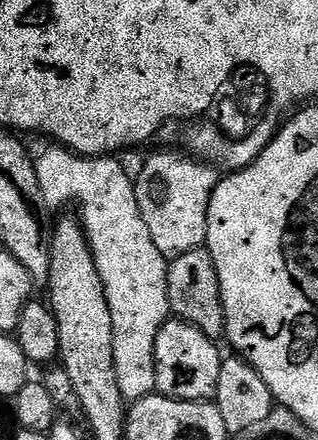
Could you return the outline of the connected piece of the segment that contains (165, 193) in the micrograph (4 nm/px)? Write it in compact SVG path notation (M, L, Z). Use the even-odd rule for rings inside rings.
M156 153L147 159L134 179L137 207L144 217L144 223L148 226L156 249L160 250L161 255L168 261L197 250L205 244L211 195L220 178L217 166L187 156L178 153Z

